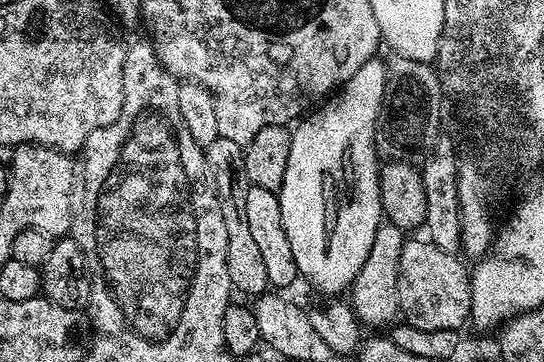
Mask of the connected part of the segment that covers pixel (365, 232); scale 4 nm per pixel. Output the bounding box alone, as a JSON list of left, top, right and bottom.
[279,59,386,295]

